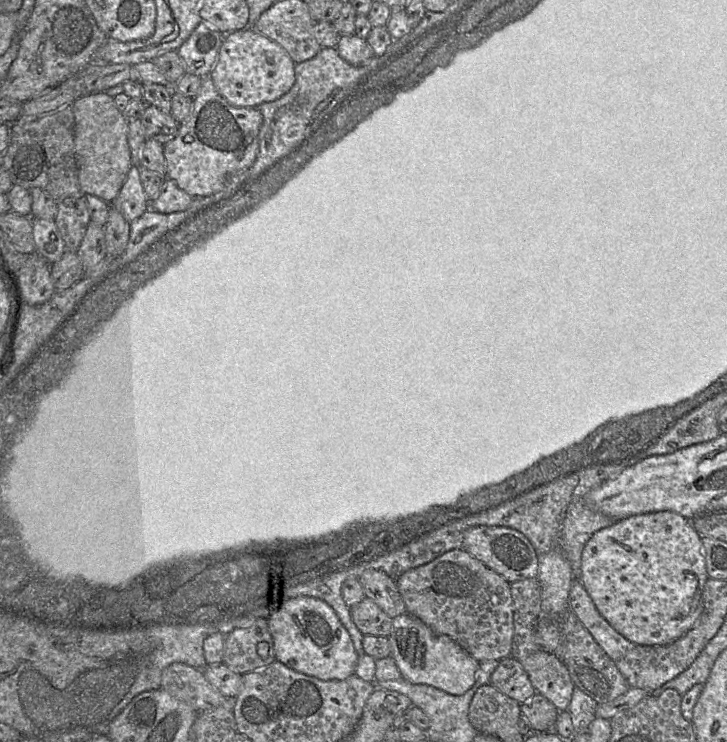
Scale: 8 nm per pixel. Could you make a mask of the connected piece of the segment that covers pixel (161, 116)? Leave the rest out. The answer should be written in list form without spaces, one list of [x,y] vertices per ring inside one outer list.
[[[148,105],[141,120],[146,139],[154,139],[165,145],[178,134],[180,124],[171,113],[166,113],[156,106]]]

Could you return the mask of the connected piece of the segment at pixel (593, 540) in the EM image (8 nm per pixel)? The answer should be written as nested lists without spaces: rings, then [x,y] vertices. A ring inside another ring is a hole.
[[[660,511],[630,516],[595,532],[583,548],[578,579],[615,631],[632,643],[655,646],[676,641],[696,624],[709,577],[701,537],[691,521],[674,512]]]

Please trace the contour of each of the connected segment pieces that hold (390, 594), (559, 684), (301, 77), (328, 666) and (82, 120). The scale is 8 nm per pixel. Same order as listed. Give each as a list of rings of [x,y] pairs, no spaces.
[[[367,570],[358,581],[365,597],[371,599],[391,619],[406,612],[395,581],[384,572]]]
[[[536,650],[523,660],[515,659],[520,662],[528,674],[536,693],[541,694],[552,702],[559,711],[568,709],[575,685],[571,680],[567,667],[555,654],[544,650]]]
[[[333,47],[321,48],[313,58],[295,63],[296,80],[292,88],[280,98],[256,107],[263,116],[257,157],[250,168],[235,175],[245,175],[245,180],[255,177],[296,148],[321,119],[355,88],[359,80],[374,68],[374,63],[370,62],[361,66],[349,64]]]
[[[296,597],[281,602],[267,619],[276,661],[321,680],[345,680],[355,674],[358,655],[348,631],[324,601]]]
[[[105,92],[84,95],[72,105],[74,143],[78,179],[83,193],[99,197],[109,204],[117,198],[132,166],[128,143],[128,120],[117,108],[114,98]]]

